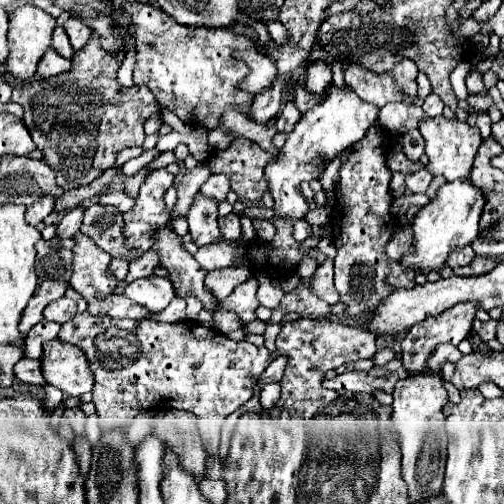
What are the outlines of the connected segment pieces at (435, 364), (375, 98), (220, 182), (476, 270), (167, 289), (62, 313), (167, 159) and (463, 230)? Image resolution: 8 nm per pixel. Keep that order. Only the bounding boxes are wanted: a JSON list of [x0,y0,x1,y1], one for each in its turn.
[[429,344,463,372],[345,60,417,108],[201,174,229,202],[441,258,497,278],[123,276,173,314],[43,298,77,324],[147,151,176,169],[399,180,485,272]]

